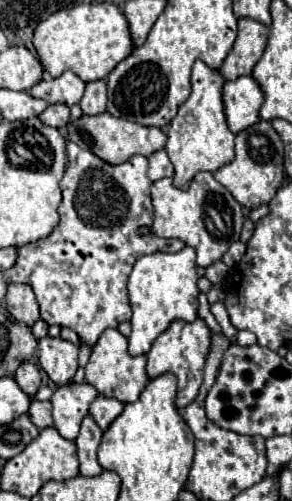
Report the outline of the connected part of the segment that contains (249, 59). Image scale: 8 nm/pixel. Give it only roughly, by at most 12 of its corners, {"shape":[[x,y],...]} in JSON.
{"shape":[[241,18],[221,66],[225,80],[249,76],[263,56],[269,28]]}

